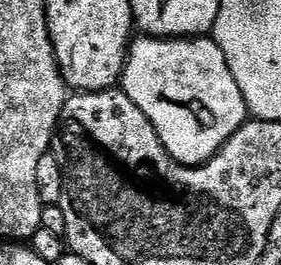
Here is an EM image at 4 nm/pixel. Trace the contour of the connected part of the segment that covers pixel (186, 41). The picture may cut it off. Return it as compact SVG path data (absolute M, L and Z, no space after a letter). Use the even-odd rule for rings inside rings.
M211 37L137 38L129 48L120 86L151 121L174 163L200 167L217 154L249 115L239 84L227 69L227 57Z

